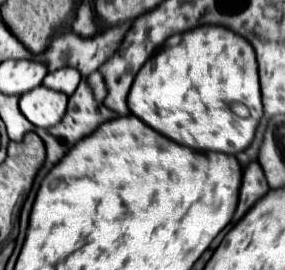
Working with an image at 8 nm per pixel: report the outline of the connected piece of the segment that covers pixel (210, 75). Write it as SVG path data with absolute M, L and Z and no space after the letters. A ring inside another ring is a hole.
M200 26L198 30L188 30L186 34L176 34L174 38L168 38L164 42L164 46L154 54L154 58L148 58L146 66L142 66L142 70L138 72L136 80L134 80L134 86L130 88L130 94L128 94L128 106L130 106L130 112L140 118L144 124L148 124L152 130L156 130L158 134L182 144L182 146L188 146L192 150L198 150L198 152L224 152L224 154L238 154L242 150L246 150L250 146L250 142L254 140L254 132L256 132L256 126L262 118L262 100L260 100L260 84L258 84L258 64L256 64L256 56L254 56L254 48L250 46L250 42L246 42L242 36L234 34L232 30L226 30L222 26ZM230 102L242 102L250 108L250 116L248 118L238 118L232 110L230 110Z

